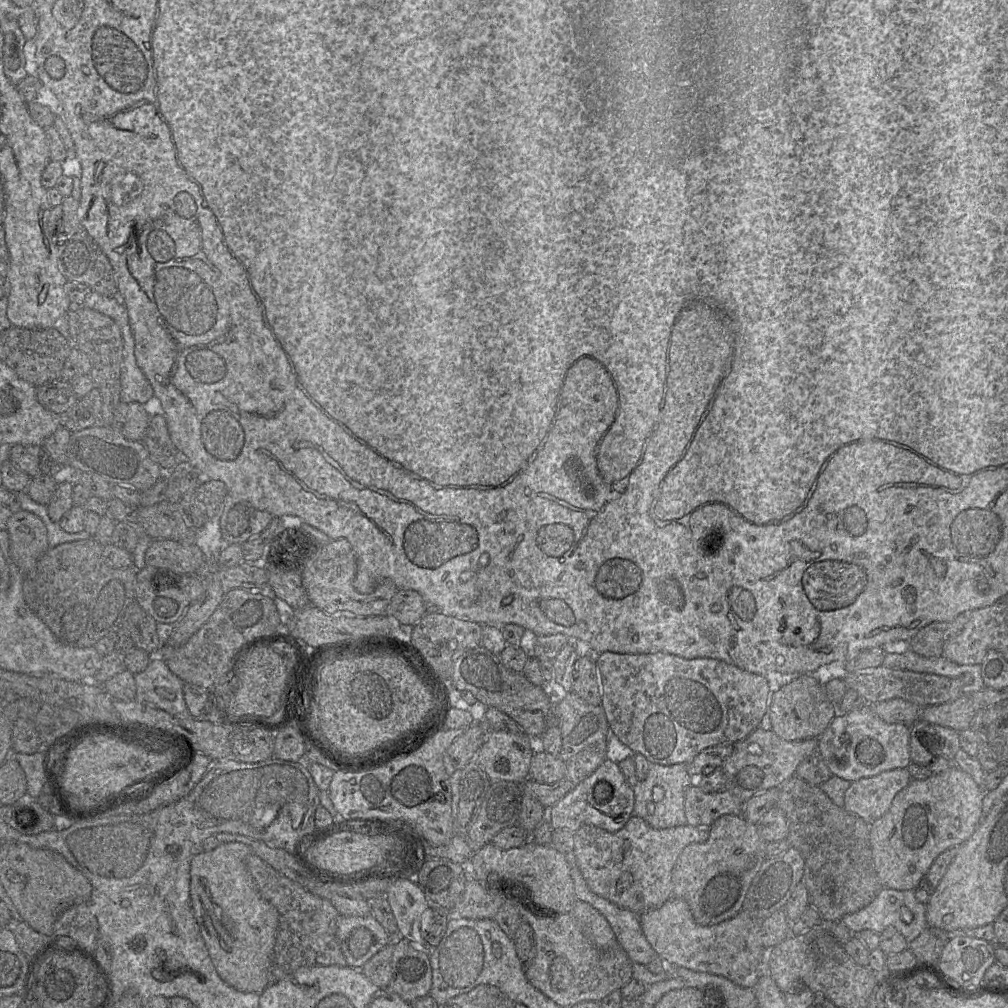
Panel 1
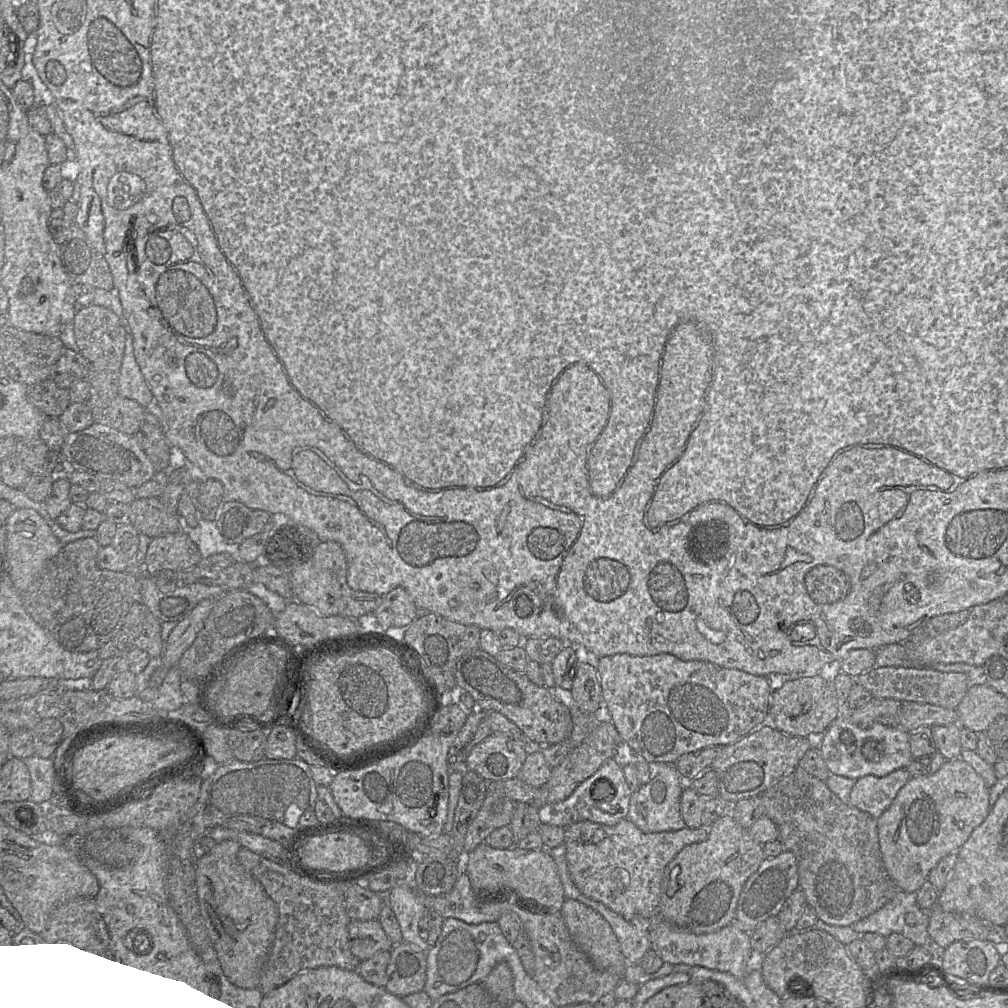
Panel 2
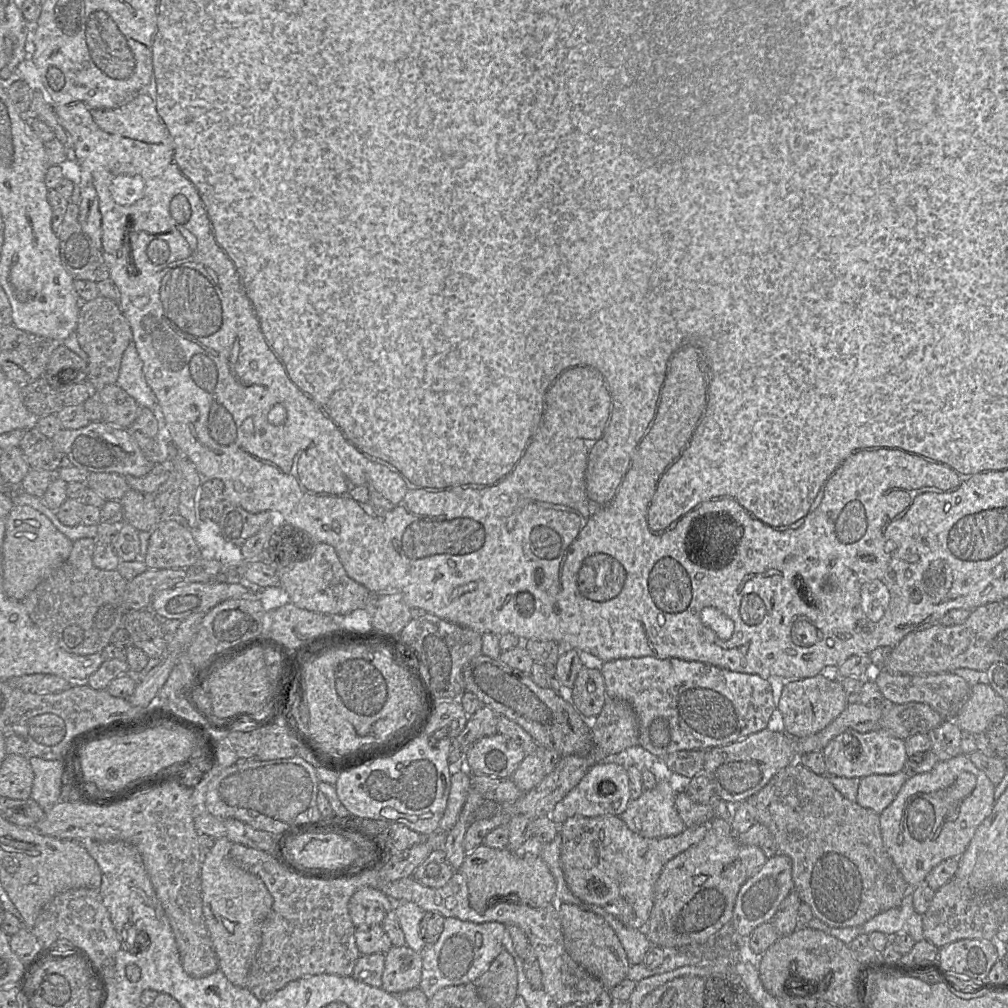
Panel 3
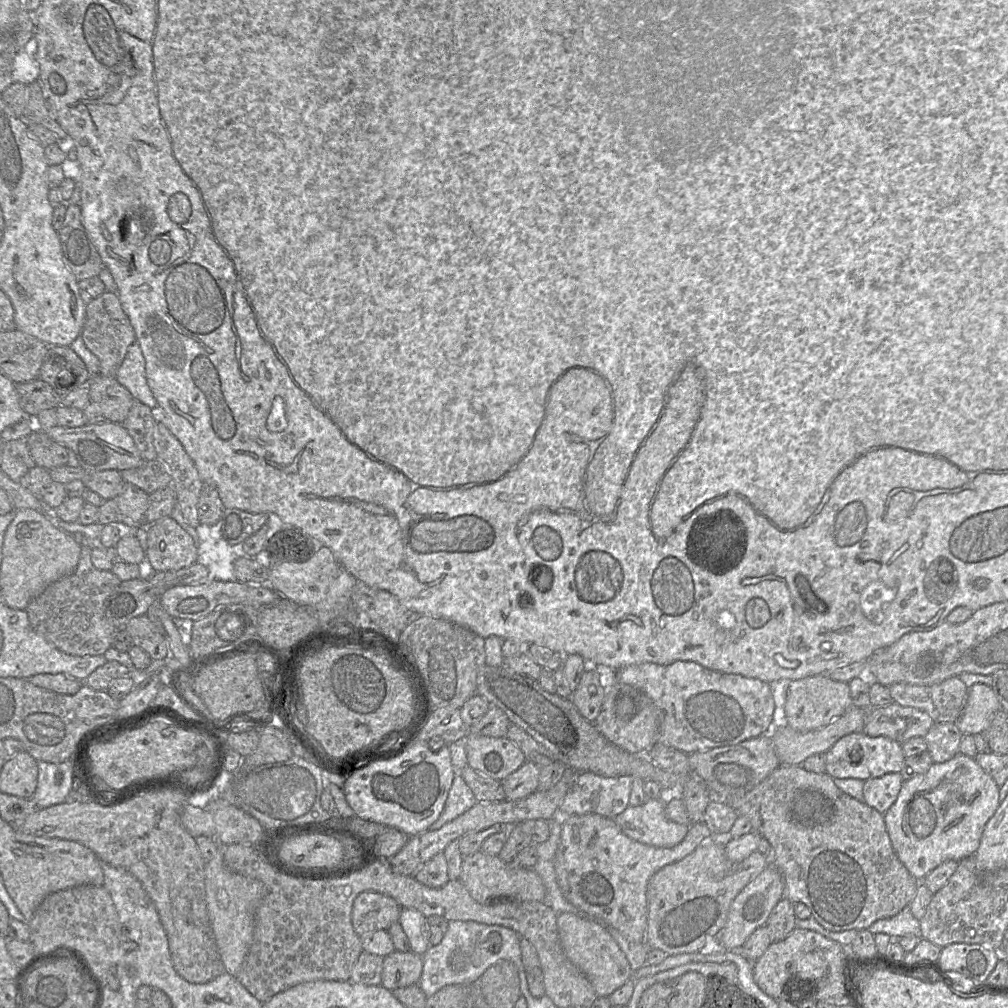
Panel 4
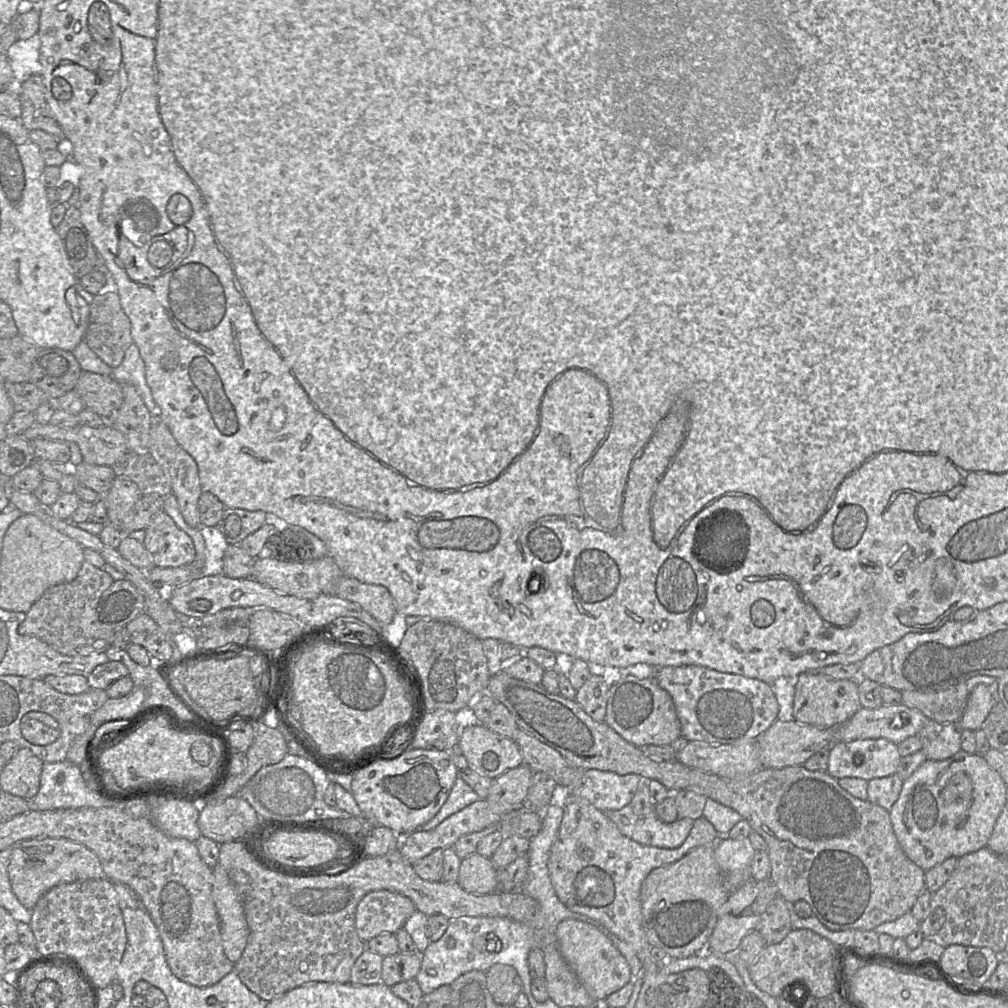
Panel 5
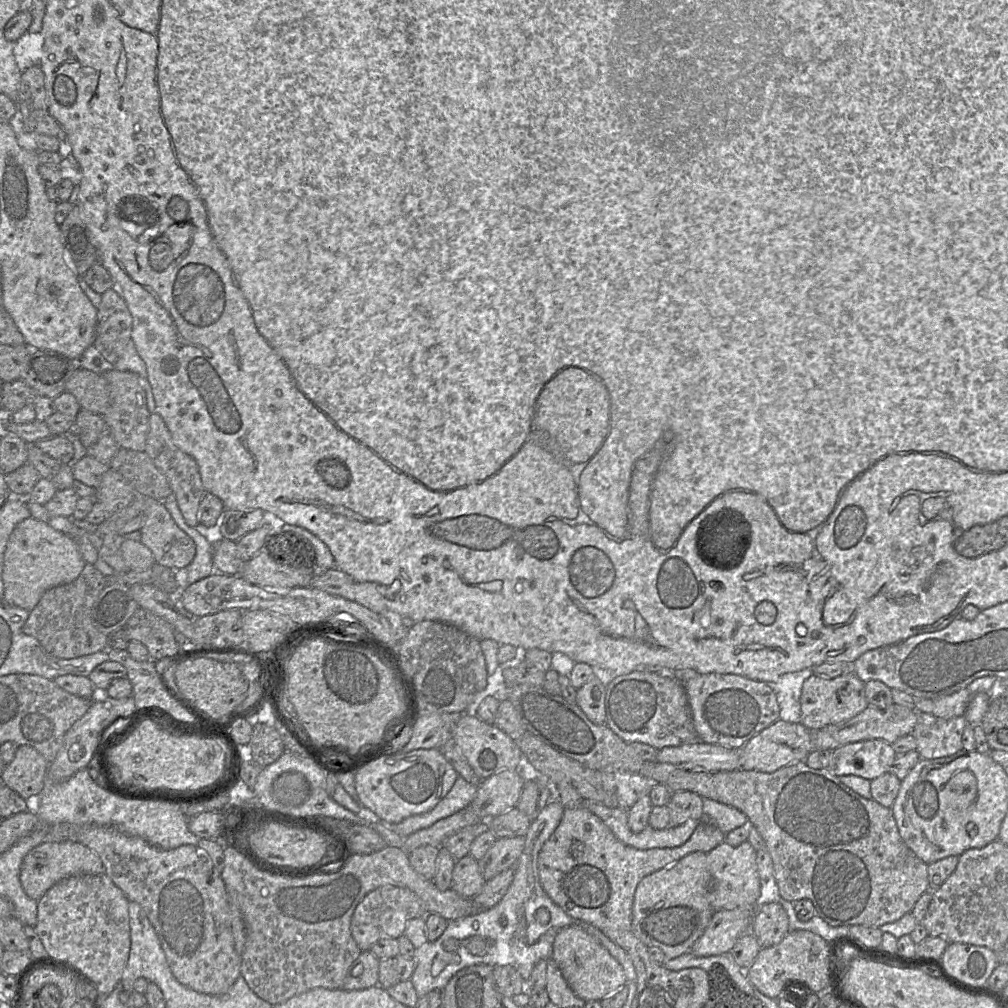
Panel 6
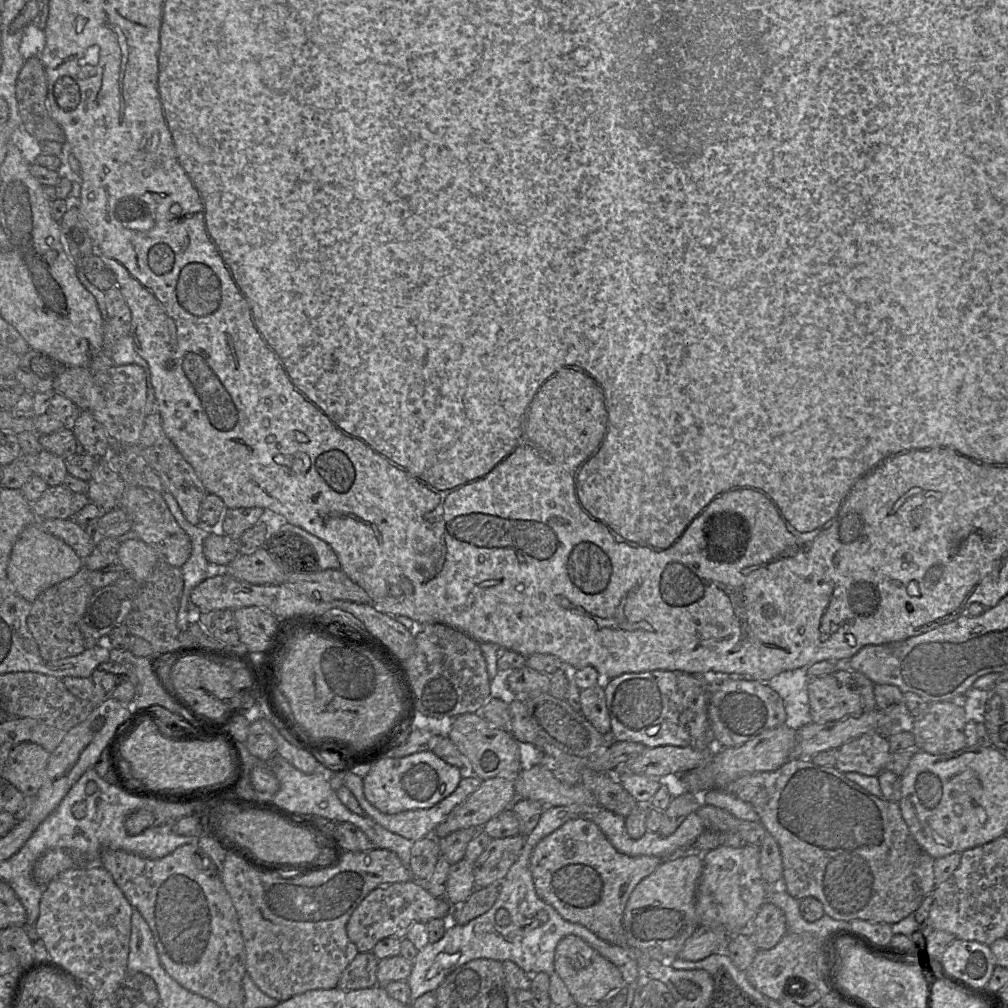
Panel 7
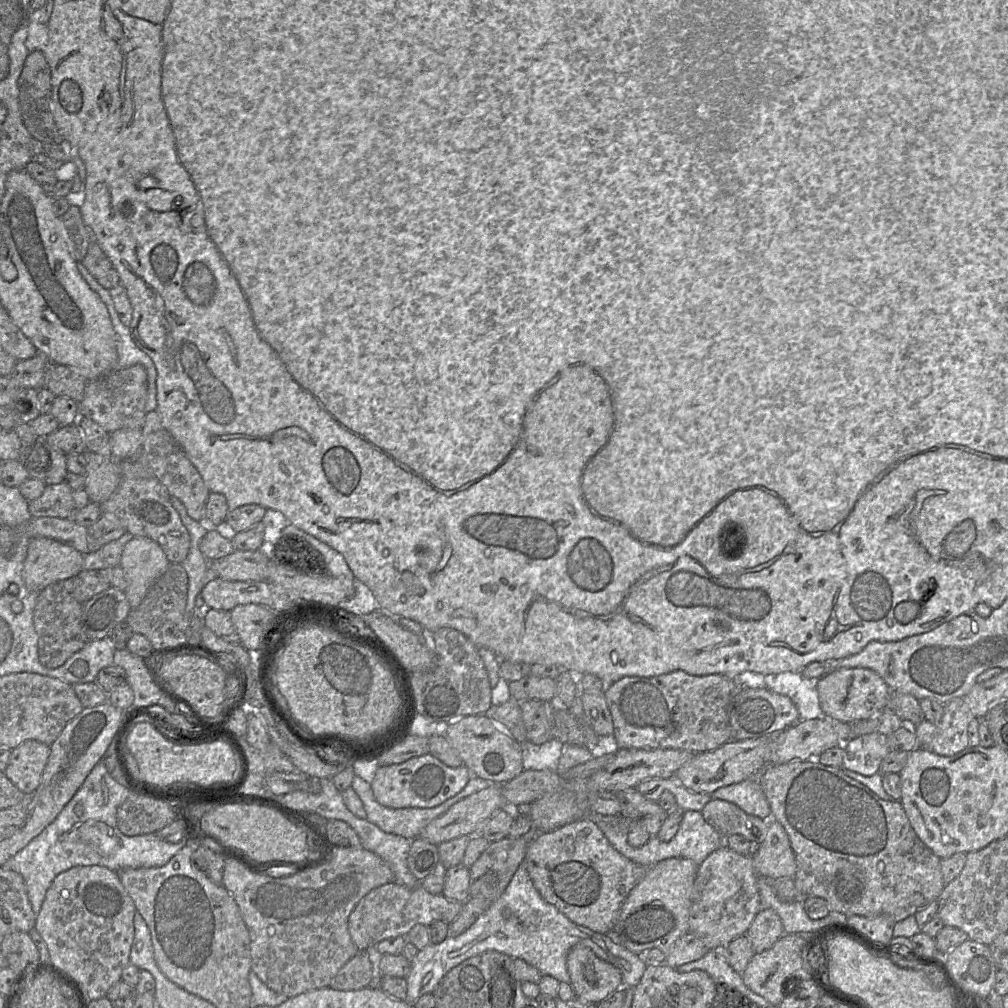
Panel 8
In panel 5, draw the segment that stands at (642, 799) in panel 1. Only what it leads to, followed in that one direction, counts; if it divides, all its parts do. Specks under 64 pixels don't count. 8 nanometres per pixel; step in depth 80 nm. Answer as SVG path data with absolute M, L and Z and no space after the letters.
M630 805L620 810L604 812L627 838L646 846L673 849L685 841L694 820L683 818L672 823L658 819L655 811L645 816L637 816Z

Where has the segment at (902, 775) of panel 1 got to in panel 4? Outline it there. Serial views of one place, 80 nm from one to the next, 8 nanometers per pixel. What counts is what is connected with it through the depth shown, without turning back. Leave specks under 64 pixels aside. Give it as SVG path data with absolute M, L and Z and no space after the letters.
M900 773L866 780L863 786L863 802L884 814L897 799L903 783Z

